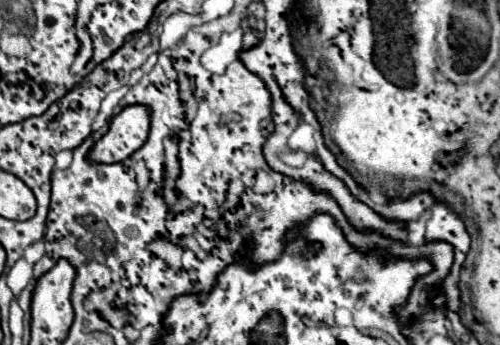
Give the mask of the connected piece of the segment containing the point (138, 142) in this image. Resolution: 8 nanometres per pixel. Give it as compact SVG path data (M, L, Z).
M127 105L117 113L109 131L93 145L89 157L97 163L117 163L131 157L149 137L151 113L145 105Z

